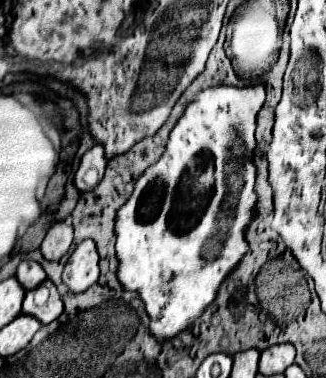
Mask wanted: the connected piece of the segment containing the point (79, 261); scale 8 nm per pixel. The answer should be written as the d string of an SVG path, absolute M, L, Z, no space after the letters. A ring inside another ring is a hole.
M83 240L75 252L69 256L65 270L63 270L63 282L73 294L81 294L87 288L91 288L101 274L99 266L99 254L93 240Z

